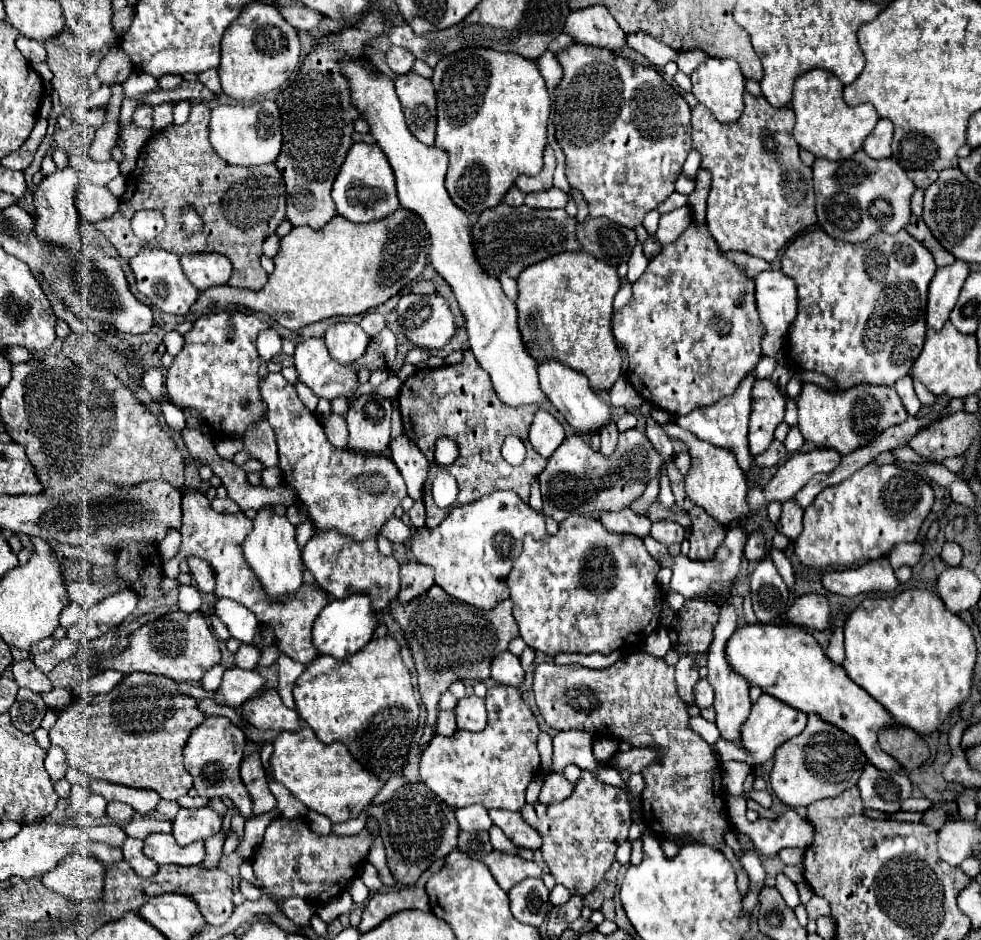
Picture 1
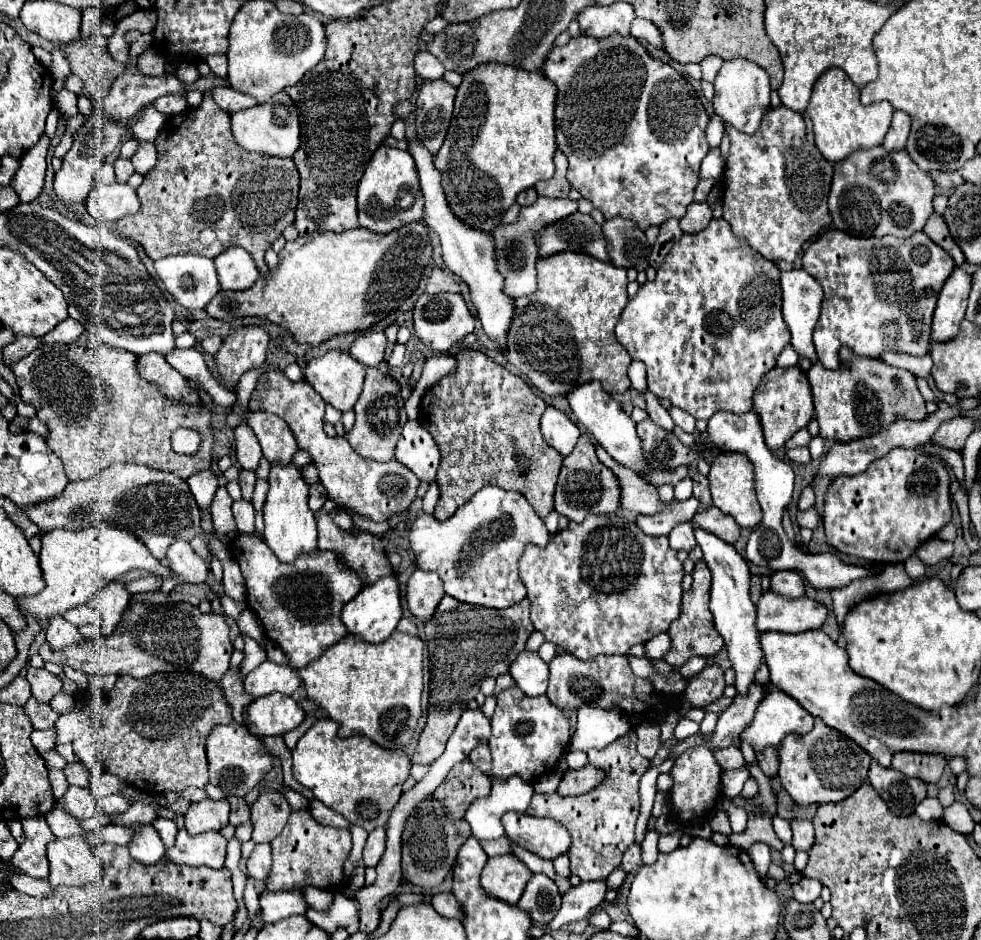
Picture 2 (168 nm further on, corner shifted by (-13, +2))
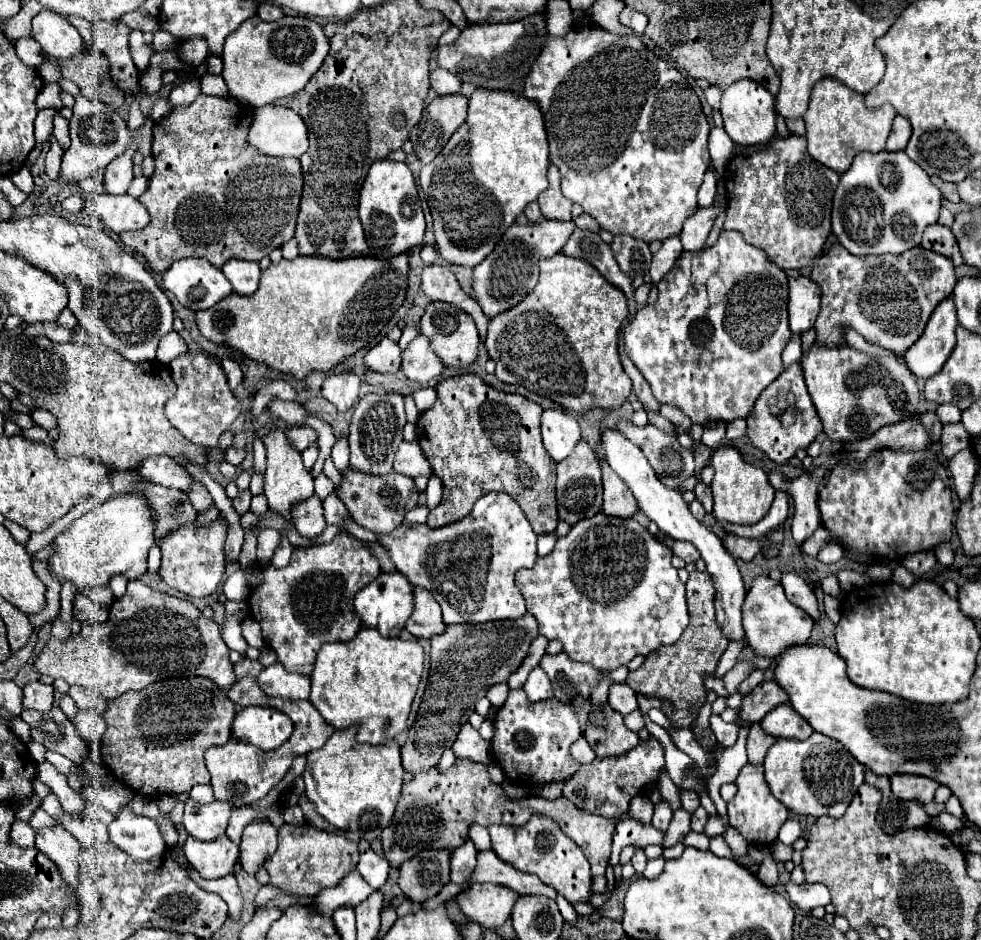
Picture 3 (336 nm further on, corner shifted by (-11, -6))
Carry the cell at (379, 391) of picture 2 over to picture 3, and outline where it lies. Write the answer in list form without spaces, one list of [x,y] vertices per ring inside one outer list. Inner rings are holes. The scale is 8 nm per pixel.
[[[368,394],[360,398],[350,422],[350,436],[348,436],[350,468],[356,468],[370,476],[390,474],[396,448],[402,444],[404,424],[406,424],[406,414],[404,414],[404,400],[400,394],[390,394],[390,396]]]

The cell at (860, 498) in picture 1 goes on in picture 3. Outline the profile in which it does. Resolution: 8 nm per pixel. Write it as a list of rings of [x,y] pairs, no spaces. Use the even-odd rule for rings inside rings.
[[[880,450],[864,462],[840,460],[826,480],[826,486],[818,494],[818,508],[822,526],[836,538],[846,542],[858,554],[876,554],[888,560],[900,560],[908,552],[934,550],[936,546],[950,542],[954,530],[954,506],[950,492],[950,478],[934,452],[916,450]]]

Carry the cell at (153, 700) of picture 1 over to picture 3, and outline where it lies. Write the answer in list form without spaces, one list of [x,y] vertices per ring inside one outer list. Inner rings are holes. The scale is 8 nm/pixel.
[[[180,678],[150,684],[140,692],[126,692],[108,702],[106,708],[108,730],[102,738],[102,764],[110,774],[130,786],[136,794],[146,798],[160,798],[164,794],[190,792],[196,784],[210,784],[210,772],[204,764],[204,752],[210,746],[222,746],[230,740],[230,724],[236,716],[234,704],[226,698],[222,688],[208,678]]]

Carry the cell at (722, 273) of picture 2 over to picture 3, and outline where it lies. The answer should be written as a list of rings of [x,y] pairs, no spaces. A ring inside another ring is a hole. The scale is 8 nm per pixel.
[[[722,230],[718,242],[712,248],[706,248],[706,250],[700,250],[700,252],[682,252],[680,254],[680,258],[676,260],[672,270],[658,282],[656,304],[642,306],[640,312],[636,314],[636,320],[632,320],[632,324],[628,324],[628,332],[624,334],[624,340],[626,340],[624,350],[628,352],[628,356],[636,364],[636,368],[644,374],[644,378],[652,386],[652,392],[654,392],[654,396],[660,404],[678,406],[684,414],[690,416],[692,424],[702,424],[704,426],[706,422],[712,422],[712,420],[732,422],[736,418],[746,418],[752,412],[754,402],[760,396],[760,392],[770,382],[774,382],[780,376],[780,372],[784,370],[780,354],[782,354],[790,336],[792,336],[792,332],[788,328],[788,278],[786,278],[784,270],[778,268],[774,262],[770,262],[764,250],[744,242],[740,232]]]

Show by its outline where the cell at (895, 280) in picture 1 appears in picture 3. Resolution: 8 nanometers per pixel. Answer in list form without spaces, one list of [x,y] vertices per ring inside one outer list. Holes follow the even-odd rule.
[[[834,244],[828,254],[814,262],[810,278],[822,288],[822,310],[814,324],[816,342],[828,346],[844,344],[844,326],[852,326],[870,344],[892,352],[908,350],[924,332],[934,308],[952,296],[956,276],[952,260],[928,252],[922,246],[900,256],[858,258]]]

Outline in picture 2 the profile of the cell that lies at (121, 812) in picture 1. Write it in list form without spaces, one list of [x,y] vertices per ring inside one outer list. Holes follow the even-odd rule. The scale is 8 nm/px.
[[[112,794],[112,796],[102,798],[100,806],[102,806],[104,814],[122,814],[130,808],[130,802],[122,794]]]

